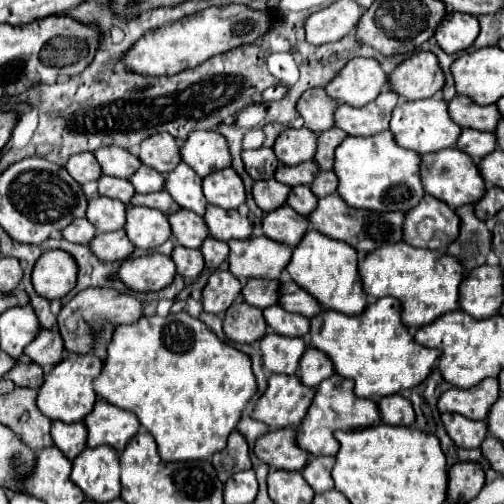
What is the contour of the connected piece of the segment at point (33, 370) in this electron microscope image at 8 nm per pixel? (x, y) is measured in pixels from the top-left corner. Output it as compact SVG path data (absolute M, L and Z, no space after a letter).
M18 363L12 371L8 371L8 377L16 383L16 385L24 385L30 389L40 389L44 383L44 369L36 363Z

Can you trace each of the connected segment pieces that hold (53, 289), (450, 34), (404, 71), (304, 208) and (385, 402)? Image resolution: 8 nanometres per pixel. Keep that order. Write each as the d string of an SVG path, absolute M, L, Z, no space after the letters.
M66 251L44 253L32 271L32 285L46 299L66 297L76 287L78 263Z
M450 13L438 27L434 39L446 53L460 53L468 49L480 33L480 23L470 13Z
M418 51L404 59L396 71L390 73L392 91L408 101L426 99L444 87L444 73L438 57L430 51Z
M300 185L300 187L294 187L292 193L288 195L286 203L298 211L300 215L310 215L314 211L314 207L318 205L318 197L312 193L312 189L308 185Z
M390 395L378 401L378 409L384 423L390 425L414 425L416 413L412 409L410 399L402 395Z

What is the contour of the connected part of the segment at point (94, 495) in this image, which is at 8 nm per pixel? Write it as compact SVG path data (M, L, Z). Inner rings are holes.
M88 447L72 461L70 479L92 501L120 497L120 451L114 447Z

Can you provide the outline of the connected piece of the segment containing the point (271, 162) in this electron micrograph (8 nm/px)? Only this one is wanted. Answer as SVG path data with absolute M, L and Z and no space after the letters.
M260 147L254 151L242 151L242 161L252 179L272 179L276 173L276 167L280 165L278 157L272 149Z

